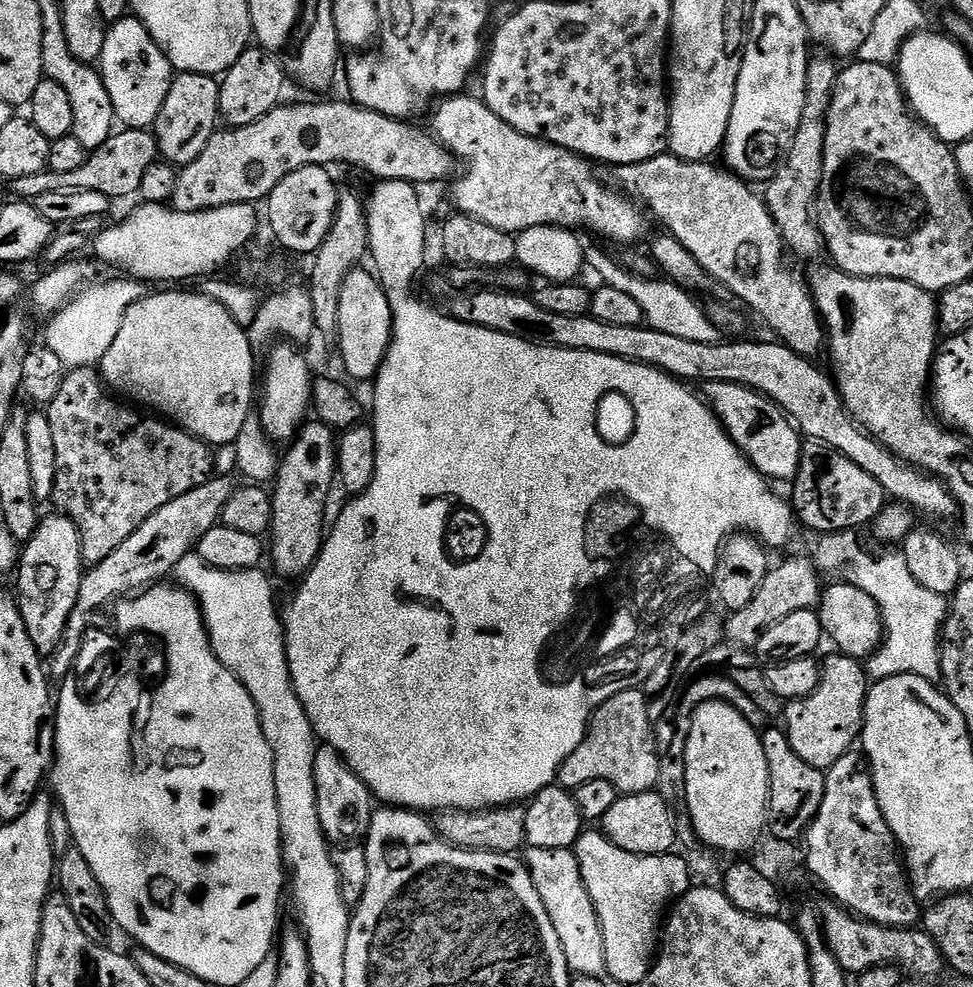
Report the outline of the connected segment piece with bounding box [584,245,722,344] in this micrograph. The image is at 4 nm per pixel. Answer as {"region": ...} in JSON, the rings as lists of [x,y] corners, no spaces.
{"region":[[[587,245],[584,248],[584,263],[588,270],[592,270],[602,278],[601,283],[605,287],[621,290],[634,299],[644,314],[647,327],[661,330],[664,334],[677,335],[678,338],[689,339],[690,342],[710,342],[717,344],[721,341],[721,334],[717,327],[709,320],[707,311],[695,301],[697,300],[685,288],[666,278],[640,277],[635,275],[628,268],[624,267],[621,261],[616,261],[602,249],[596,246]]]}

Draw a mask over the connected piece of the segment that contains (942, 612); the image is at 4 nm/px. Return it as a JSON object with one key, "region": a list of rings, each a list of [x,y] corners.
{"region":[[[855,531],[850,532],[829,532],[821,535],[816,544],[816,549],[810,553],[810,559],[817,565],[821,573],[840,572],[844,568],[843,579],[853,584],[858,590],[865,591],[877,604],[881,612],[883,624],[883,643],[866,660],[866,671],[873,681],[885,680],[891,676],[910,674],[923,680],[933,682],[940,680],[940,637],[944,631],[944,624],[948,620],[948,609],[950,607],[949,597],[939,596],[926,586],[921,586],[910,574],[910,566],[906,566],[906,558],[903,551],[884,550],[888,552],[867,552],[860,545],[860,540]]]}

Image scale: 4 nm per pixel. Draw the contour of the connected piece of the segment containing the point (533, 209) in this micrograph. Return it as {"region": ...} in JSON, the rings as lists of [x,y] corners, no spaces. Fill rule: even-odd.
{"region":[[[457,94],[441,99],[435,108],[431,113],[431,116],[433,115],[431,131],[463,167],[464,164],[468,167],[464,177],[462,172],[459,179],[451,185],[453,186],[452,200],[456,203],[457,213],[478,218],[478,222],[486,222],[486,226],[494,226],[494,230],[513,234],[519,234],[531,228],[549,226],[569,230],[585,228],[596,236],[605,236],[612,244],[628,244],[624,246],[635,245],[632,244],[635,240],[649,235],[649,217],[641,211],[637,201],[607,183],[604,185],[596,177],[596,172],[592,169],[595,167],[585,157],[577,156],[576,153],[557,144],[514,130],[514,126],[502,122],[502,118],[498,118],[498,114],[494,114],[494,110],[490,110],[483,100],[476,100],[467,94]]]}

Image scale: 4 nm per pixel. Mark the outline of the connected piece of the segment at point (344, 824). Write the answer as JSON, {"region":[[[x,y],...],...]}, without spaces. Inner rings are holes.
{"region":[[[321,743],[314,754],[314,786],[318,794],[318,818],[329,841],[356,842],[367,837],[374,811],[372,792],[366,782],[362,782],[362,778],[358,778],[354,770],[350,770],[342,754],[338,754],[338,750],[334,750],[329,744]]]}

